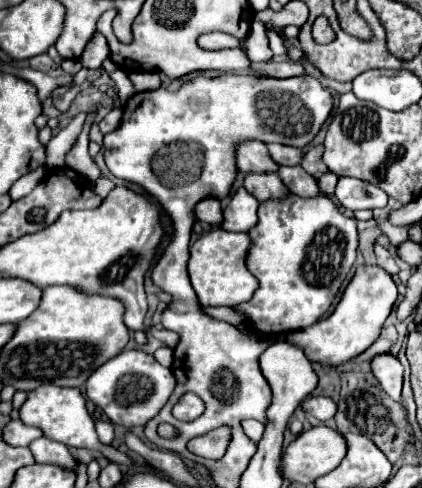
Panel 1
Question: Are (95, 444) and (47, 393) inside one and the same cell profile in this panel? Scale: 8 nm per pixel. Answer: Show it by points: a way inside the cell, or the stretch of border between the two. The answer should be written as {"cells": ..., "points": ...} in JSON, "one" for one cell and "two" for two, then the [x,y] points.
{"cells":"one","points":[[70,416]]}

